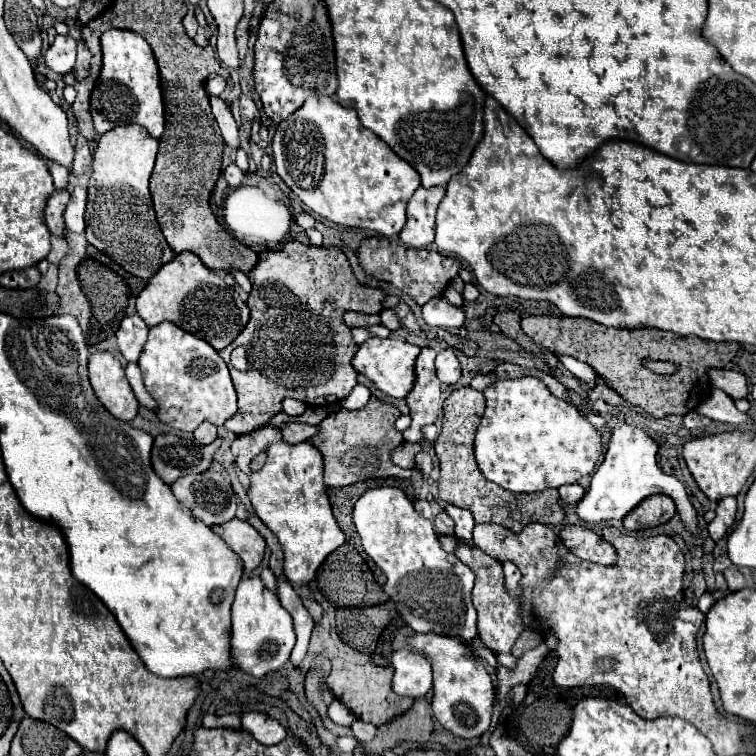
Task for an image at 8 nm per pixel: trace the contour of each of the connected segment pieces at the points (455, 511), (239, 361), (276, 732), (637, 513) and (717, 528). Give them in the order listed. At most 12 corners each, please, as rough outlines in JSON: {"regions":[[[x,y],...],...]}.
{"regions":[[[446,507],[456,523],[456,535],[472,545],[472,529],[476,525],[472,511]],[[236,347],[232,351],[232,361],[238,371],[248,371],[250,363],[246,349]],[[258,711],[242,713],[242,729],[264,745],[286,737],[276,719]],[[666,495],[642,501],[622,523],[630,531],[670,521],[676,507]],[[726,497],[716,507],[708,533],[718,541],[736,521],[736,499]]]}

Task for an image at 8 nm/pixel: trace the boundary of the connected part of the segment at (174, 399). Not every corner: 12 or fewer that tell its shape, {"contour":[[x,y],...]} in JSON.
{"contour":[[172,323],[138,359],[156,417],[184,433],[224,425],[236,391],[224,359]]}

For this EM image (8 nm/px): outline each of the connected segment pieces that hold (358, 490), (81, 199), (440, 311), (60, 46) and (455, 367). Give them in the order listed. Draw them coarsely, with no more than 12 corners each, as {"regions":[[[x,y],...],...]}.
{"regions":[[[380,481],[328,489],[334,517],[348,543],[360,549],[354,503]],[[76,187],[64,211],[66,229],[84,233],[86,187]],[[446,297],[428,301],[422,317],[428,325],[460,329],[464,307]],[[56,35],[44,55],[46,67],[70,73],[76,63],[76,41]],[[454,351],[436,355],[436,373],[442,383],[456,383],[462,375]]]}

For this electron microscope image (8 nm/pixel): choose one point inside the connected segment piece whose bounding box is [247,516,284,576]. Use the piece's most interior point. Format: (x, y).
(276, 558)

